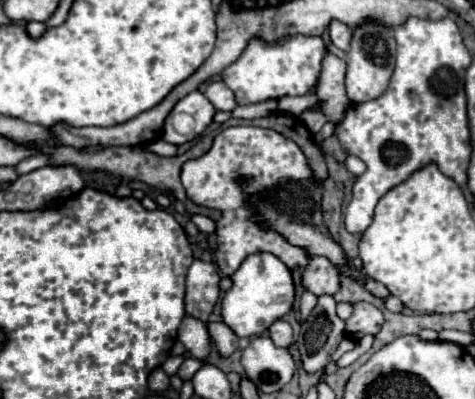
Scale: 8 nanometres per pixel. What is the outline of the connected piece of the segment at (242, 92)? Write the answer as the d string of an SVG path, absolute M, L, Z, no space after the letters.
M294 36L286 44L264 46L256 40L248 44L242 58L222 70L222 80L236 94L238 104L256 104L264 100L278 100L282 96L306 96L310 94L320 78L322 60L328 54L322 38Z

